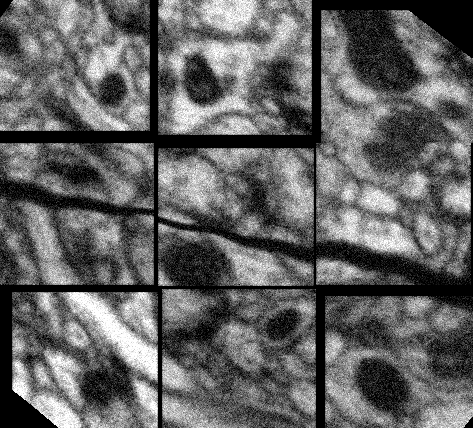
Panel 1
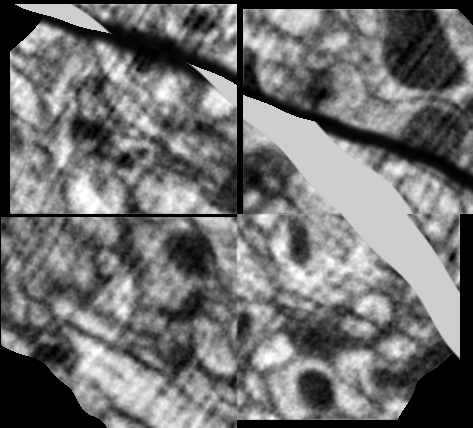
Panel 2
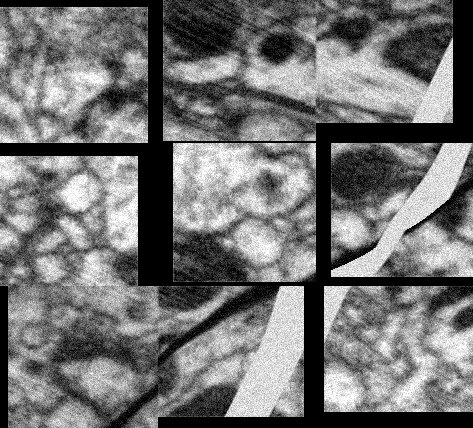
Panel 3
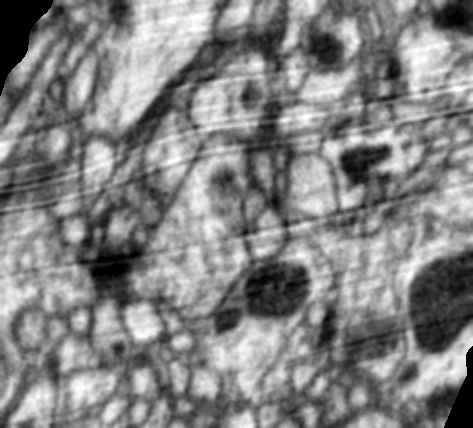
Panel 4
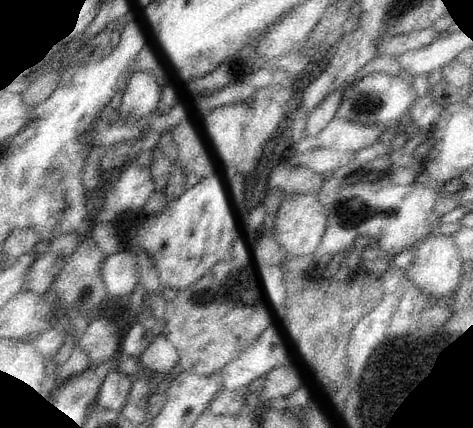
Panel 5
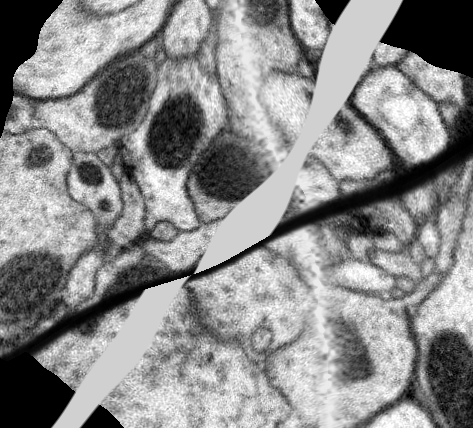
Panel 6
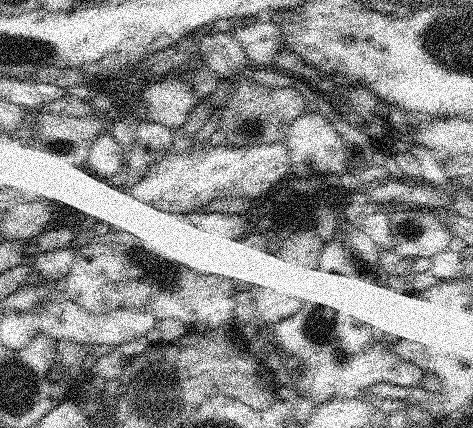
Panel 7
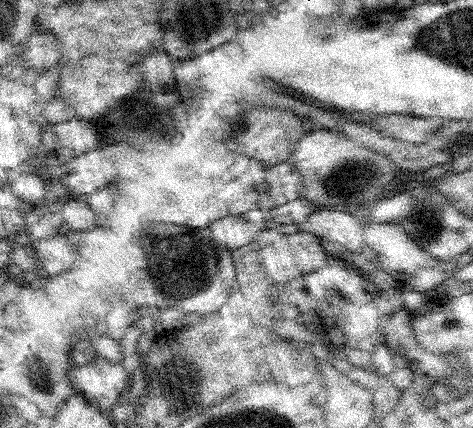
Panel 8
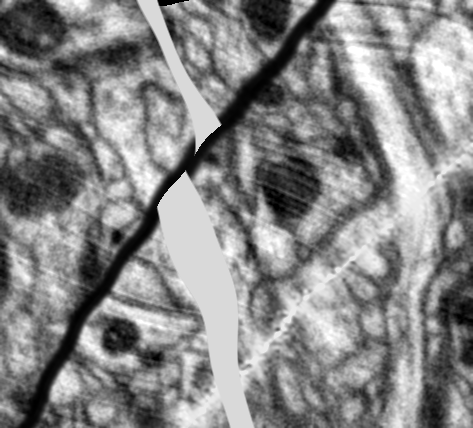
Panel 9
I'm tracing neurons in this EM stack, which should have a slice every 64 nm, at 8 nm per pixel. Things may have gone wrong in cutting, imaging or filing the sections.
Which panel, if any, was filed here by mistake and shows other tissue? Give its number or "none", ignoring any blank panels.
6

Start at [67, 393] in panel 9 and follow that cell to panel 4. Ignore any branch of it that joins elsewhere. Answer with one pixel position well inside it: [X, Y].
[455, 196]

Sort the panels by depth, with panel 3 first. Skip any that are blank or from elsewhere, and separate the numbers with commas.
3, 8, 4, 5, 7, 2, 1, 9

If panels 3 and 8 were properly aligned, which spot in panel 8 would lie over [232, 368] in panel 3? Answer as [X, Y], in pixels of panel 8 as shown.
[279, 399]

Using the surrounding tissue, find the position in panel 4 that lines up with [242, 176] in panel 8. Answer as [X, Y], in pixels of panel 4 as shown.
[202, 194]

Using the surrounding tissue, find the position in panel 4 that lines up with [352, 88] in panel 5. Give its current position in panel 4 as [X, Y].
[314, 42]

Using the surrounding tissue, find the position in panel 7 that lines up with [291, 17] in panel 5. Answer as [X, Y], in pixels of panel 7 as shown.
[437, 128]

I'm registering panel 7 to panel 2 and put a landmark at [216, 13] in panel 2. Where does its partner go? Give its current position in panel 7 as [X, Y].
[403, 353]

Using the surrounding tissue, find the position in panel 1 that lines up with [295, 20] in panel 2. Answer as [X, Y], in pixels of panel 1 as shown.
[236, 18]

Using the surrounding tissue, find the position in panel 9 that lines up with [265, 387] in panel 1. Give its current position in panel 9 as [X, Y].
[322, 58]

